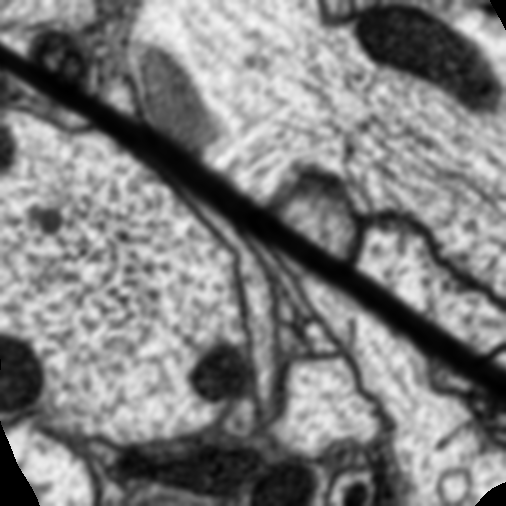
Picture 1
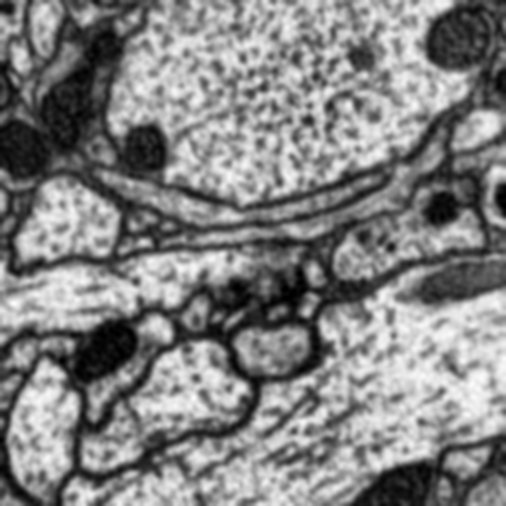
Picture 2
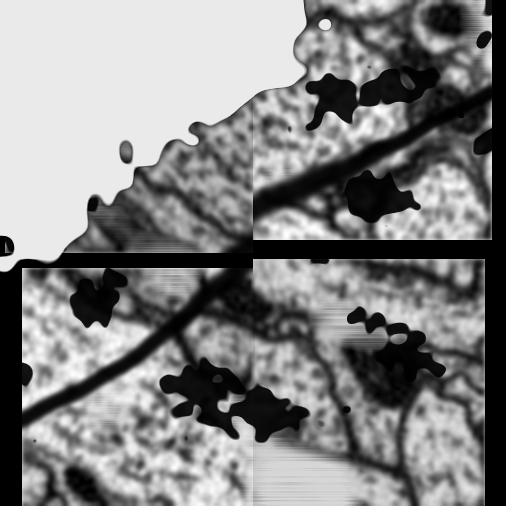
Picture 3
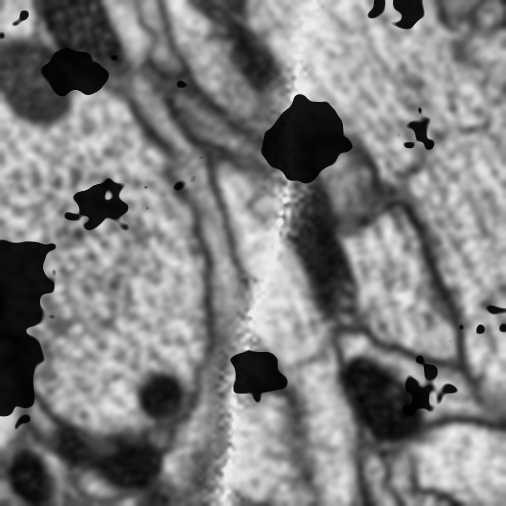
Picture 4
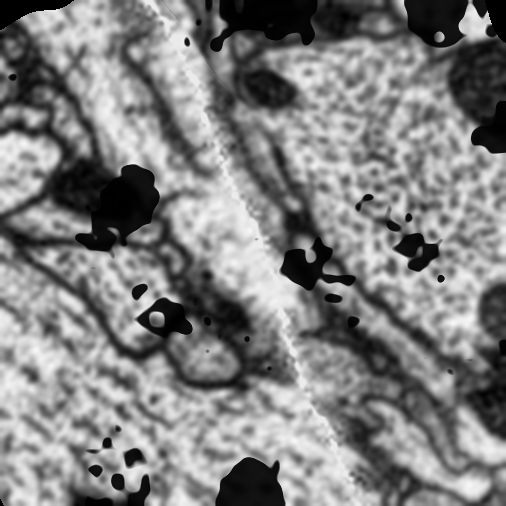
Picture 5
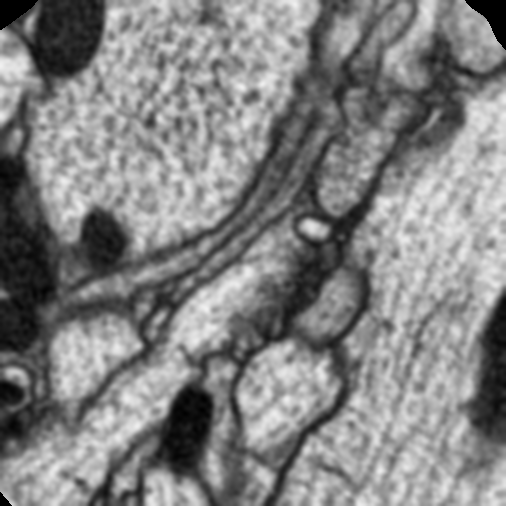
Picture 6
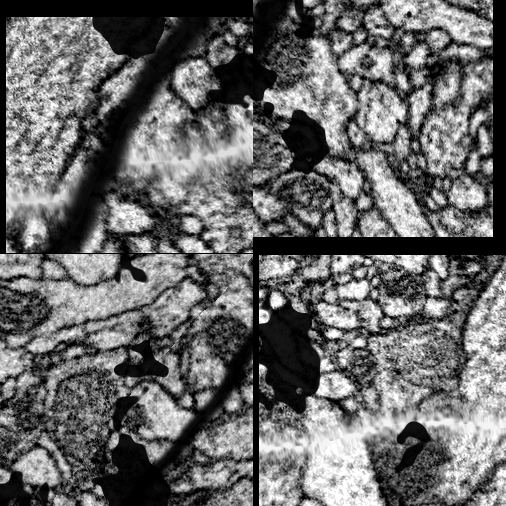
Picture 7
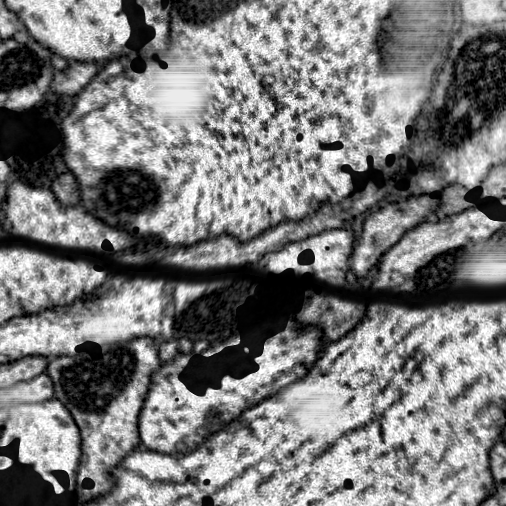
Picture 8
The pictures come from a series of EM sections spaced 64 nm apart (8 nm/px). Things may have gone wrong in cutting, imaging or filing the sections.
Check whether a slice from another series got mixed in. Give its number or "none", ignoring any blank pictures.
7

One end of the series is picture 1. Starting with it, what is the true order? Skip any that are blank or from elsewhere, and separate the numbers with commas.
1, 2, 6, 5, 3, 4, 8

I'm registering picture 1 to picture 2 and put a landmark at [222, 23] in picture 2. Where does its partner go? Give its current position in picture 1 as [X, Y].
[69, 363]

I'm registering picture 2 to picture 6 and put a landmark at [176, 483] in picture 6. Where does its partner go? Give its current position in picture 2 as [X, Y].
[59, 395]

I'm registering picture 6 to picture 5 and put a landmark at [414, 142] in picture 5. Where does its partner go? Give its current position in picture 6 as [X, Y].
[124, 97]

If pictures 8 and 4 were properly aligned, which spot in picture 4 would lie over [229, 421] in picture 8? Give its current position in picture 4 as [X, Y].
[433, 272]

